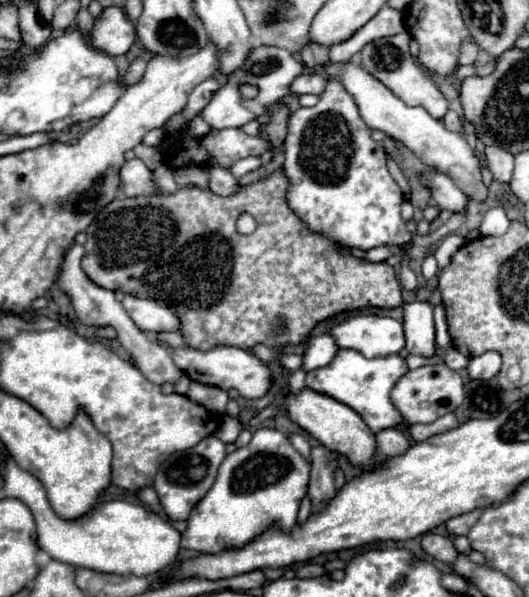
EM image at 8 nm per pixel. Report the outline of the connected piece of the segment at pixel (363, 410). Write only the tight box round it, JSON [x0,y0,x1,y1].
[306,349,408,431]

